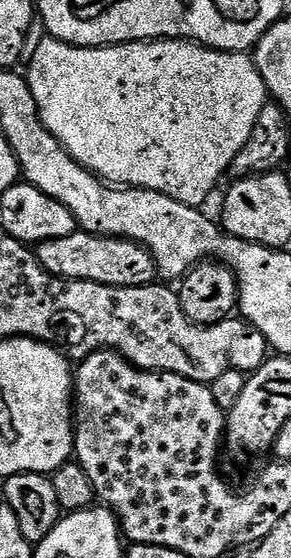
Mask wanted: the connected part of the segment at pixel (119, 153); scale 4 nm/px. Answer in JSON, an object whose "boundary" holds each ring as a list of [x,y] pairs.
{"boundary":[[[43,37],[40,45],[36,45],[36,54],[28,64],[27,71],[30,72],[25,72],[24,78],[30,85],[30,92],[38,110],[38,120],[54,134],[64,150],[78,164],[107,184],[142,187],[146,191],[167,195],[184,205],[196,208],[203,206],[202,202],[217,189],[222,174],[225,176],[229,172],[236,153],[240,153],[240,149],[252,135],[256,117],[260,117],[268,102],[264,77],[260,77],[258,67],[249,54],[241,51],[214,51],[188,39],[156,39],[145,43],[119,43],[112,47],[72,47],[69,43],[61,43],[59,39]]]}

